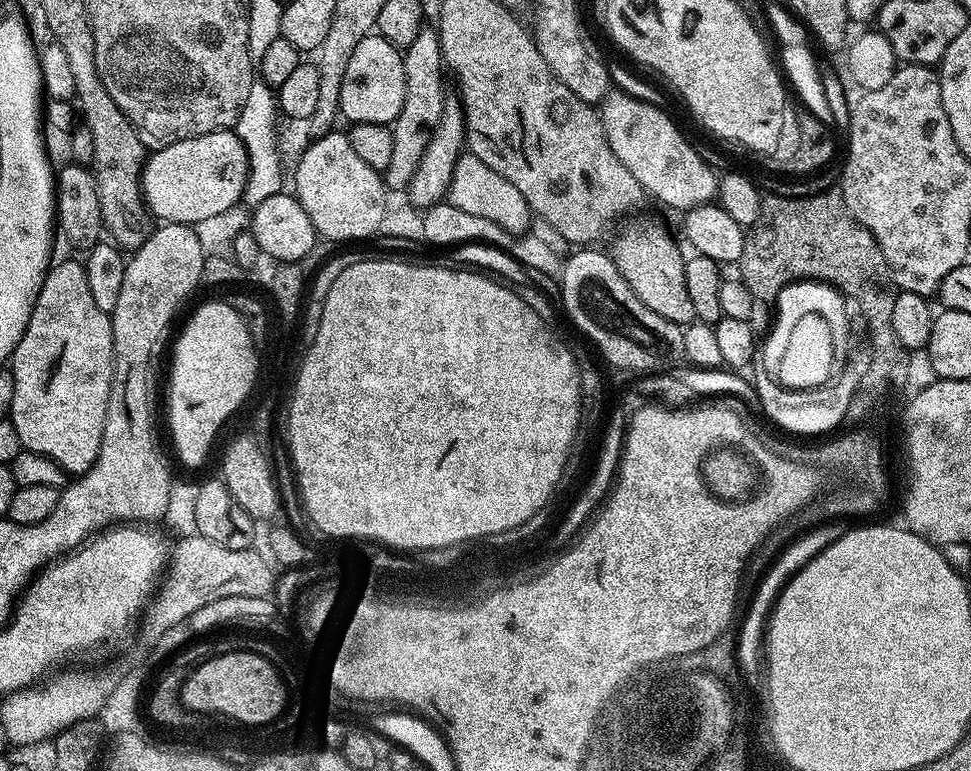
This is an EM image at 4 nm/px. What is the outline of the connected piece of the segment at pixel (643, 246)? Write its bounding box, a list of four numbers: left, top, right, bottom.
[610,220,696,326]

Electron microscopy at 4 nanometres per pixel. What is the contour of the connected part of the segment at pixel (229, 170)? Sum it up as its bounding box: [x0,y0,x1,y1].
[138,131,248,226]

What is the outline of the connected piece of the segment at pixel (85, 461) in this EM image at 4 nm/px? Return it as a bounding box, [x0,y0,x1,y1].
[10,260,112,477]

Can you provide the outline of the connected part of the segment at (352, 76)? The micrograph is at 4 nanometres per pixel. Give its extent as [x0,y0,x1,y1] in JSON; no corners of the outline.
[340,34,406,125]

